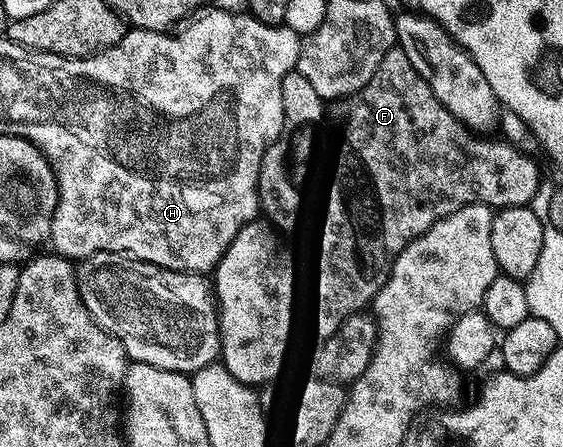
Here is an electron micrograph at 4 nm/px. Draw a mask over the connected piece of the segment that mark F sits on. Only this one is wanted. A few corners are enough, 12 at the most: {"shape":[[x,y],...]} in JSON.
{"shape":[[392,47],[322,99],[290,71],[259,206],[311,250],[315,331],[539,167]]}

